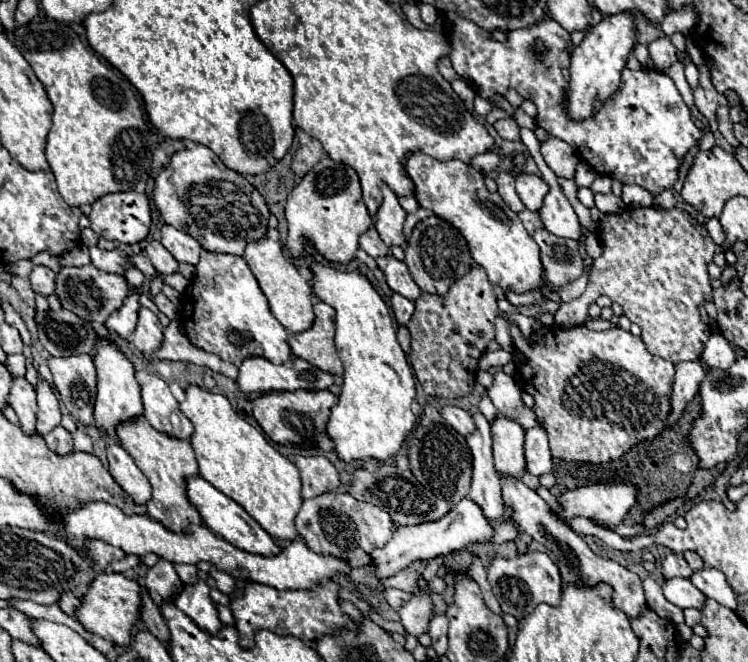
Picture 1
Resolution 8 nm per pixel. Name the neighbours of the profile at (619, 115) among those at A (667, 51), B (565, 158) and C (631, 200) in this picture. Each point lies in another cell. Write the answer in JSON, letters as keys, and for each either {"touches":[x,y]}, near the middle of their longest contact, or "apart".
{"A":{"touches":[657,68]},"B":{"touches":[569,145]},"C":{"touches":[641,187]}}

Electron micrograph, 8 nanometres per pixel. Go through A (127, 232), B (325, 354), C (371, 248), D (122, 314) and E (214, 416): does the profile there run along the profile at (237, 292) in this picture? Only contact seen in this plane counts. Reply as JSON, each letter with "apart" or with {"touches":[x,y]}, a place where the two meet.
{"A":"apart","B":{"touches":[289,345]},"C":"apart","D":"apart","E":"apart"}

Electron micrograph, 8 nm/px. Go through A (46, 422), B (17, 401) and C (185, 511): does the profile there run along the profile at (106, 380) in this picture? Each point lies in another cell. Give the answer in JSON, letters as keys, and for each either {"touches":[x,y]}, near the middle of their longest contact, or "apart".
{"A":"apart","B":"apart","C":{"touches":[122,423]}}

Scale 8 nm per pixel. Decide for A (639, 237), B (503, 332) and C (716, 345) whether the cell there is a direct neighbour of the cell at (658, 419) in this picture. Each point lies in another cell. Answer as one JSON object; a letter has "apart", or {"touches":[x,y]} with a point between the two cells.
{"A":{"touches":[654,353]},"B":{"touches":[511,336]},"C":"apart"}

